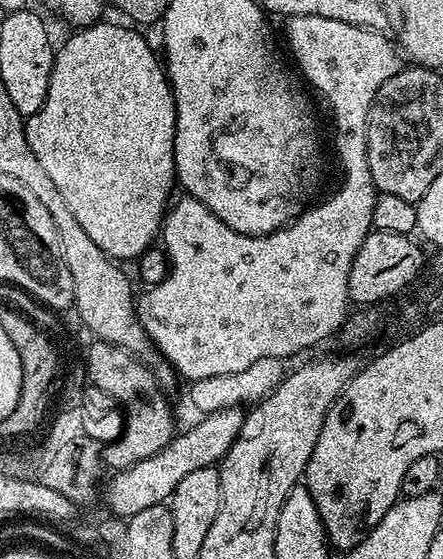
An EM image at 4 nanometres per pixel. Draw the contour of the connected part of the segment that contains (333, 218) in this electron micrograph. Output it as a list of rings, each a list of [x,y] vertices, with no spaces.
[[[291,16],[287,24],[290,24],[286,28],[290,52],[296,68],[298,63],[301,79],[311,89],[314,87],[330,107],[330,116],[334,119],[334,152],[338,155],[342,181],[327,200],[311,203],[296,219],[266,236],[249,236],[232,230],[224,222],[212,219],[208,206],[189,194],[183,195],[183,200],[173,201],[160,233],[160,244],[170,261],[170,269],[160,283],[149,285],[146,293],[137,297],[136,307],[138,320],[155,349],[186,382],[240,374],[240,370],[248,370],[260,358],[285,361],[286,356],[314,348],[337,328],[339,331],[348,319],[346,307],[352,304],[348,294],[352,258],[356,258],[356,250],[360,250],[364,238],[374,228],[372,206],[376,206],[378,192],[372,182],[372,170],[368,170],[368,110],[376,90],[403,68],[403,57],[391,37],[390,41],[382,36],[386,34],[372,28],[319,16]]]

